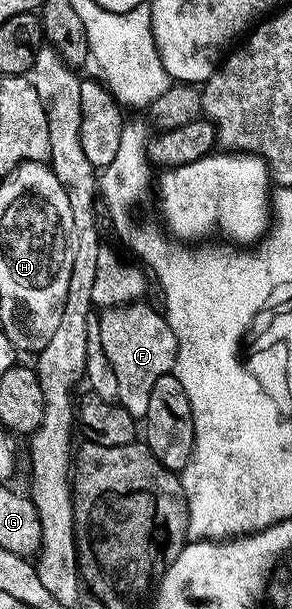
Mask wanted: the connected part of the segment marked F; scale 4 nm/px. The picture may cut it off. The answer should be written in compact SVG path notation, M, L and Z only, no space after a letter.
M119 304L107 308L97 323L101 336L101 344L105 348L105 356L115 373L119 396L118 405L125 407L137 420L142 419L149 408L149 392L153 392L153 384L163 374L172 373L177 362L179 341L166 317L155 310L146 310L139 304Z

